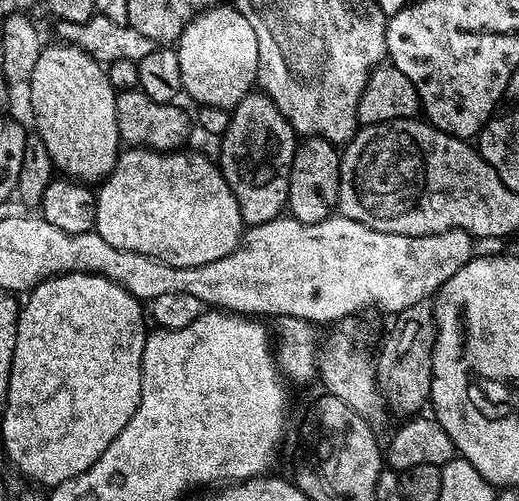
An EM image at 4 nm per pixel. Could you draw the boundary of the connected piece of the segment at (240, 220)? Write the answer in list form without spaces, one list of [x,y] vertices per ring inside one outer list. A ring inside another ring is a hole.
[[[124,149],[117,154],[114,169],[108,175],[108,178],[99,184],[96,191],[96,226],[94,230],[109,245],[114,245],[114,249],[126,249],[134,253],[148,255],[151,259],[158,259],[162,263],[169,263],[175,267],[197,267],[206,265],[210,261],[218,261],[218,257],[226,257],[234,248],[239,247],[242,242],[242,236],[246,230],[246,224],[242,213],[238,209],[238,201],[226,185],[224,175],[221,173],[219,166],[212,163],[204,155],[199,155],[196,151],[189,149],[177,149],[175,151],[153,151],[151,149]]]

